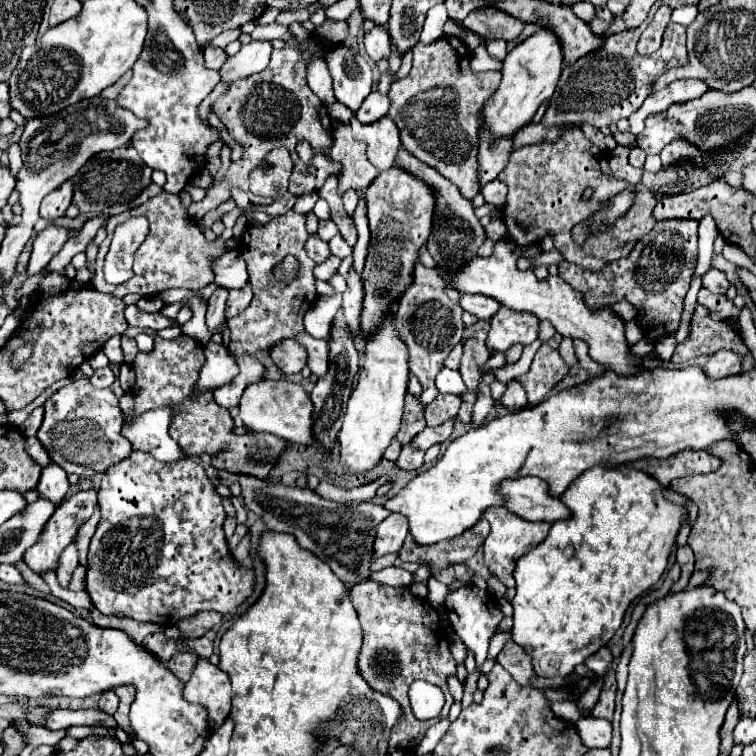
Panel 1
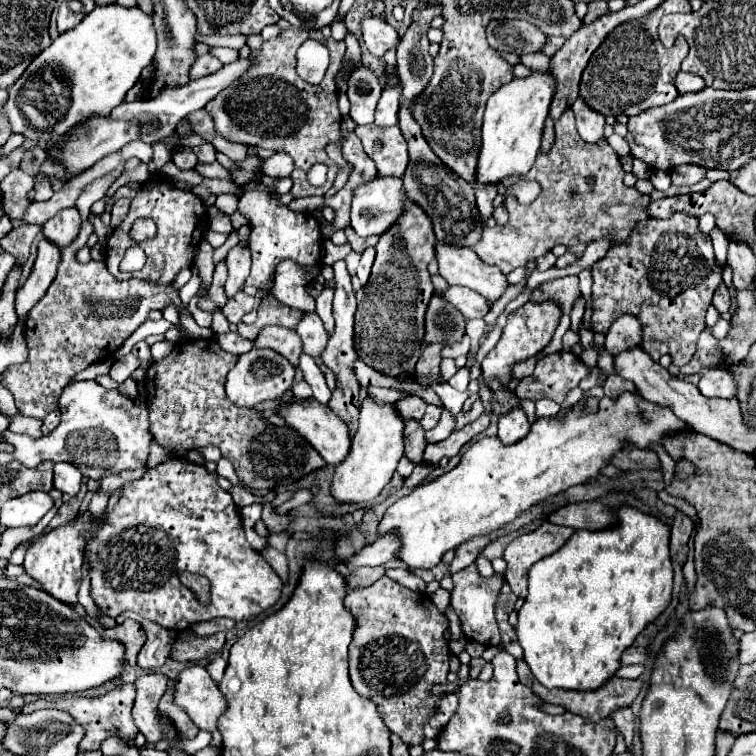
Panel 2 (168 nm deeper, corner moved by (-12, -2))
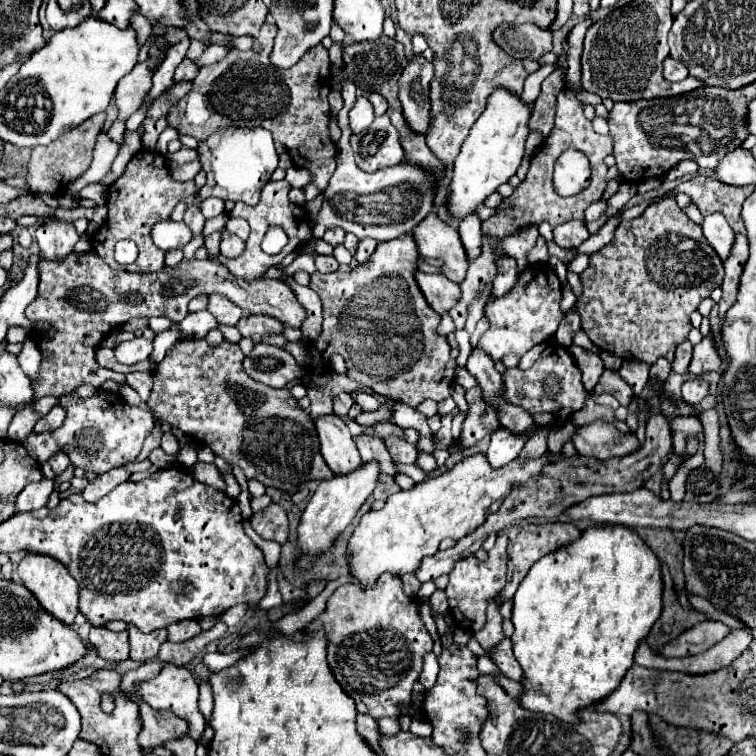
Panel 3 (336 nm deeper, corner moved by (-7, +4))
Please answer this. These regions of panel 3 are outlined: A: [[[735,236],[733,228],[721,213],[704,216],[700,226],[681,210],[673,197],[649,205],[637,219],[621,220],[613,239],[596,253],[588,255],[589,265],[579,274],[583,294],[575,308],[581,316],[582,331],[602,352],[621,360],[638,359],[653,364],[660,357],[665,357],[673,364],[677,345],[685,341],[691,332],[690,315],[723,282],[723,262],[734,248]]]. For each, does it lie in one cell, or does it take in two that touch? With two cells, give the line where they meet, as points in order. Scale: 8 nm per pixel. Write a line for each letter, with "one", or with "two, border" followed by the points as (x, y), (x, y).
A: two, border (702, 226), (703, 236), (722, 262)

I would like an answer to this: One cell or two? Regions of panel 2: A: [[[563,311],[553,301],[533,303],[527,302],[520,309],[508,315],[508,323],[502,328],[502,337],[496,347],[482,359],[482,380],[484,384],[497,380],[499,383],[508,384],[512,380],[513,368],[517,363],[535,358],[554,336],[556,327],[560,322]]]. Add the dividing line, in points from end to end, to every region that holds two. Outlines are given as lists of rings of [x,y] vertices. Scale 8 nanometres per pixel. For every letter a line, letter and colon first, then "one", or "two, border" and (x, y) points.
A: one

